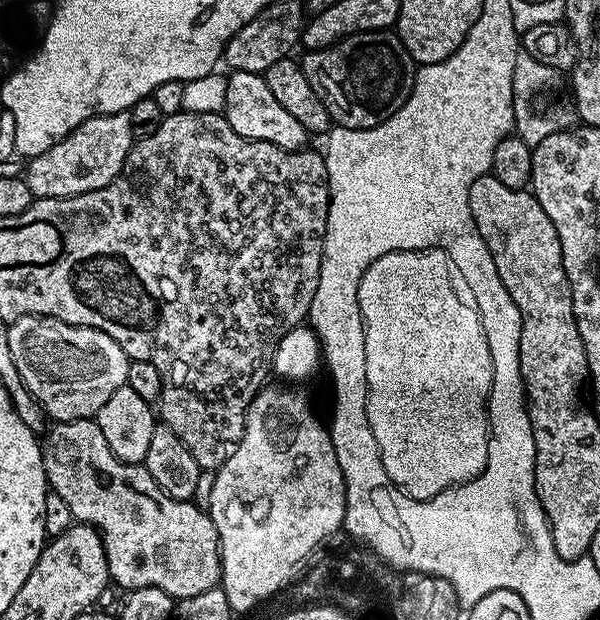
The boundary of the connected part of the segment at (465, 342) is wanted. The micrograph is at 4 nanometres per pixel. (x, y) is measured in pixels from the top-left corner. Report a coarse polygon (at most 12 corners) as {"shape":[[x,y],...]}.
{"shape":[[440,247],[360,277],[368,421],[417,492],[484,463],[492,353]]}

